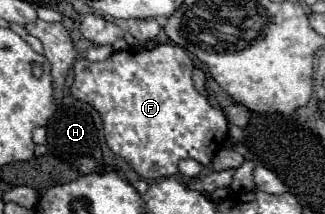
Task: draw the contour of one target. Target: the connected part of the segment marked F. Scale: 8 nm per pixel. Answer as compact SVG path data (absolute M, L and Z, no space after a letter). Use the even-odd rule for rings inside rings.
M158 45L154 49L144 49L140 53L118 51L110 59L98 63L80 57L74 63L72 95L80 101L90 103L102 115L106 143L116 155L126 159L140 177L170 177L178 173L178 161L186 157L192 157L202 165L210 165L212 153L220 149L228 133L228 119L224 111L214 107L204 95L200 95L194 89L192 71L192 57L178 45Z

